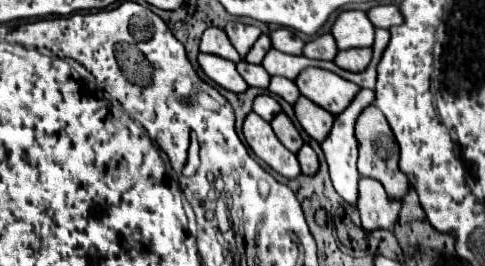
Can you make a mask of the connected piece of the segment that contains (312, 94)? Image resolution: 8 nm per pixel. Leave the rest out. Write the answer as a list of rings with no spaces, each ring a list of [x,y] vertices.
[[[306,68],[296,78],[296,84],[302,96],[332,112],[334,116],[346,110],[354,96],[360,92],[354,82],[348,82],[334,72],[326,72],[320,68]]]

